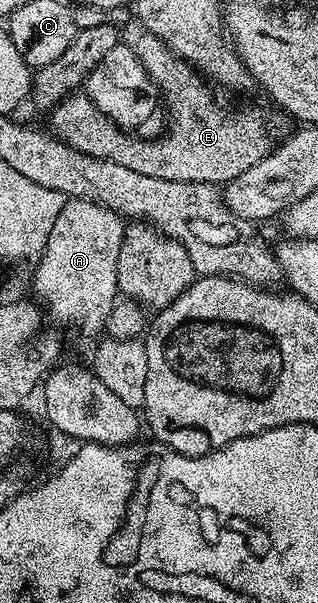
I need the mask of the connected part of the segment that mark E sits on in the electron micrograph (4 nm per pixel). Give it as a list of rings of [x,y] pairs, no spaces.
[[[143,31],[142,36],[132,40],[132,47],[144,70],[154,79],[154,84],[160,90],[164,101],[165,111],[168,113],[168,123],[161,136],[157,138],[139,138],[131,133],[122,131],[112,122],[85,94],[71,94],[63,98],[60,103],[49,109],[49,131],[63,143],[78,152],[88,154],[92,158],[120,162],[120,166],[128,166],[128,170],[136,170],[136,174],[148,174],[148,178],[164,178],[172,182],[200,182],[225,186],[229,180],[244,174],[248,166],[256,166],[258,160],[264,159],[272,150],[270,132],[266,124],[254,112],[238,112],[235,116],[225,116],[218,108],[210,105],[210,92],[206,89],[207,81],[196,71],[194,65],[187,64],[181,56],[175,56],[160,38],[152,33]]]

